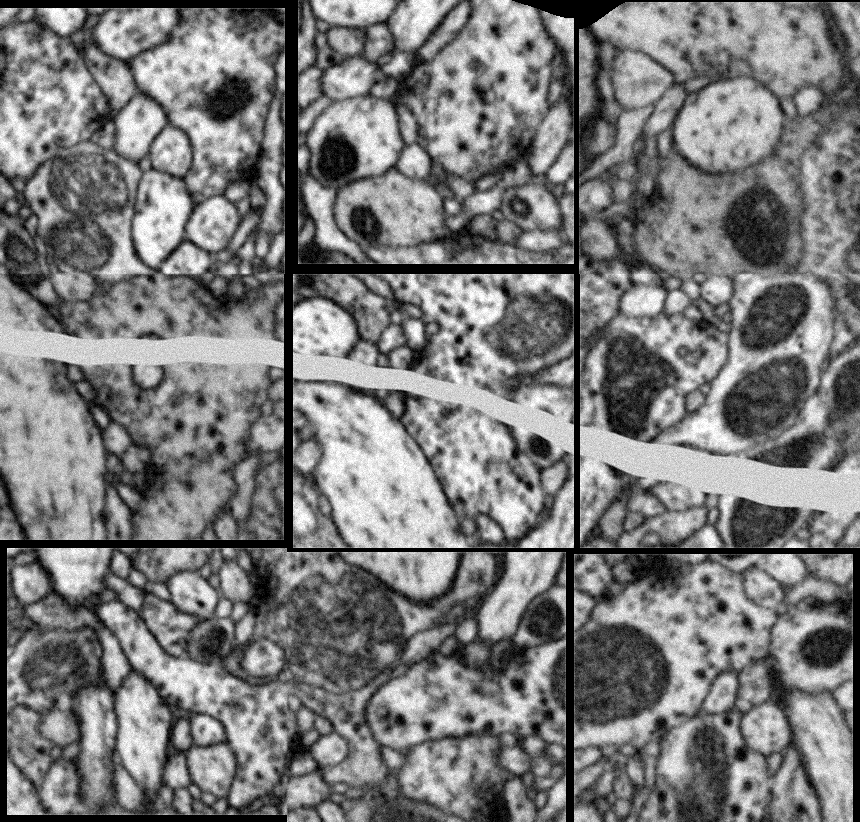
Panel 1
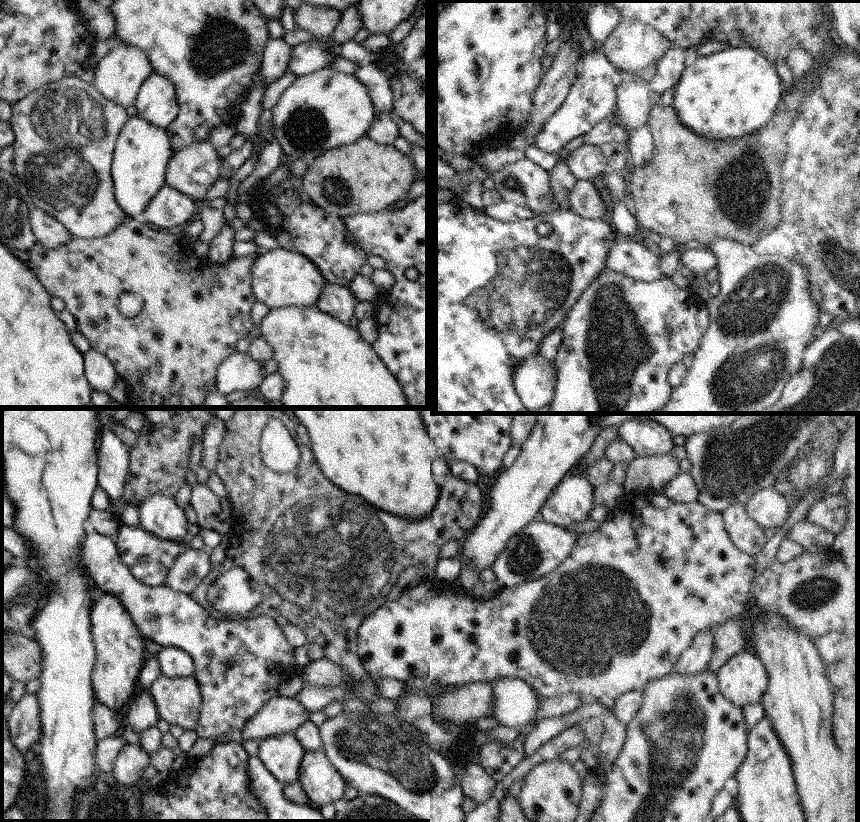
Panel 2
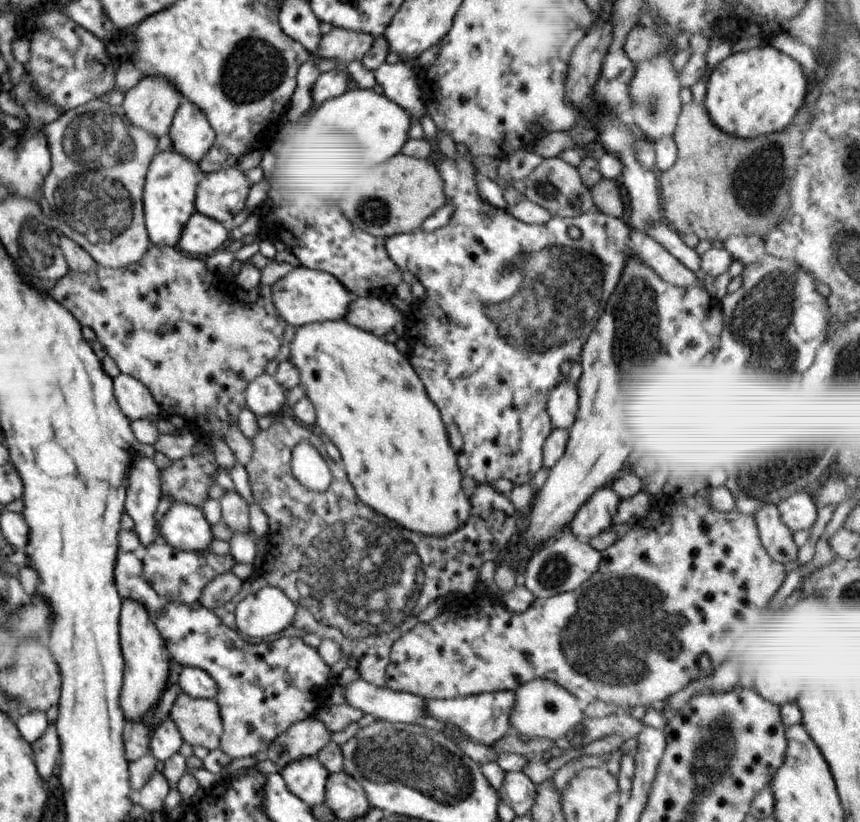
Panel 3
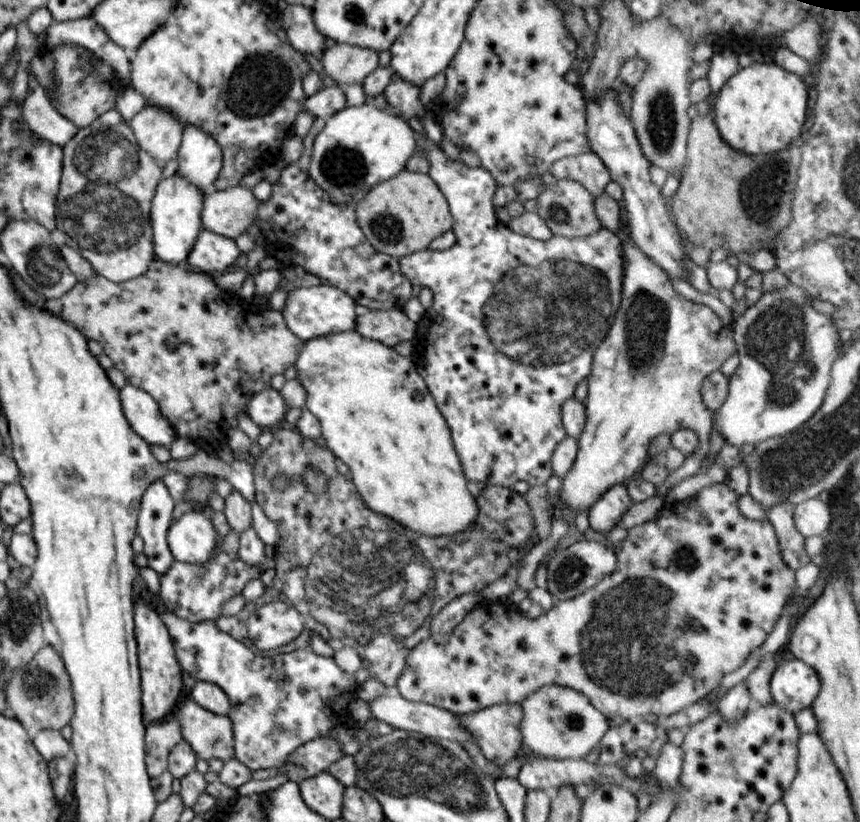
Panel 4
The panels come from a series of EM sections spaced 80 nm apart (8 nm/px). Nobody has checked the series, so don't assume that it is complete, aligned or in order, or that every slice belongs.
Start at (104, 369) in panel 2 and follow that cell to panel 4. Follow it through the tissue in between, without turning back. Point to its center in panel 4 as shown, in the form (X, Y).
(142, 411)

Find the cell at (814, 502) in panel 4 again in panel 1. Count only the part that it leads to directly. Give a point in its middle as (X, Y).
(784, 564)

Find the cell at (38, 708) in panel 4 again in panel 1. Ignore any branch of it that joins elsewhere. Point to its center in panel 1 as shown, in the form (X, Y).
(61, 727)

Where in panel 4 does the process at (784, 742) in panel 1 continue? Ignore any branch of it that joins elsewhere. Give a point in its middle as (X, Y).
(795, 687)

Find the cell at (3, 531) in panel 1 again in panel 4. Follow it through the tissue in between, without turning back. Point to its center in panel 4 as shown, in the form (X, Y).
(15, 506)

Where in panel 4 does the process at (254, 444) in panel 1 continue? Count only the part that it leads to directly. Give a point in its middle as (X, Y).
(266, 408)

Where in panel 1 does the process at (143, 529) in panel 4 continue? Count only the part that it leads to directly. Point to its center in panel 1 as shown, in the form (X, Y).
(120, 529)

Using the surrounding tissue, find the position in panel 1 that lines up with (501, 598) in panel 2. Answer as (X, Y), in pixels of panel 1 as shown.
(519, 655)

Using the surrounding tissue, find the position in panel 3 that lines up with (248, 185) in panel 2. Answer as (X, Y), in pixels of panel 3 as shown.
(281, 208)

